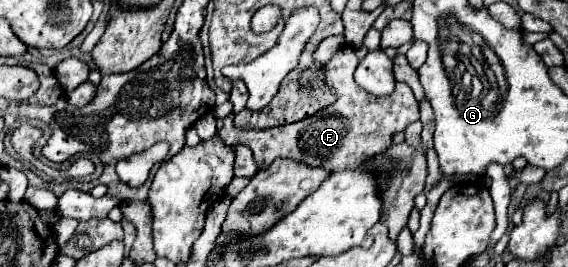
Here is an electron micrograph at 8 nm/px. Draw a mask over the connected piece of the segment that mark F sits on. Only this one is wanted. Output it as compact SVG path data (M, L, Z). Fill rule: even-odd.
M344 46L324 64L324 74L328 74L330 90L334 92L336 102L328 104L318 114L288 126L268 128L258 132L254 130L244 132L234 128L232 124L234 114L230 114L224 118L224 126L218 130L220 138L224 138L224 142L228 144L240 142L248 146L260 168L270 166L272 160L280 156L280 158L290 158L294 162L302 162L306 166L320 166L328 172L336 172L358 166L364 154L370 156L384 152L390 146L390 136L394 132L402 132L408 124L420 120L418 100L406 82L396 82L394 92L384 98L364 93L353 78L358 62L354 49L351 46Z

